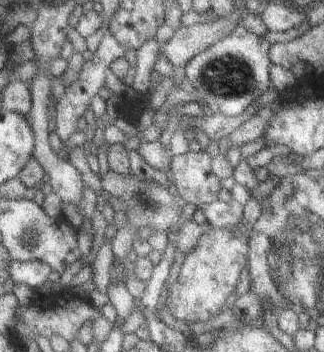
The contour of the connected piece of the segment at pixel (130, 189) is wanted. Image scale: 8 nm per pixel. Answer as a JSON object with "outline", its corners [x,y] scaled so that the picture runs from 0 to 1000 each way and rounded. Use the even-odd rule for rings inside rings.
{"outline":[[[333,483],[309,506],[309,526],[315,540],[336,548],[349,563],[370,563],[395,591],[392,599],[380,599],[392,616],[392,636],[361,651],[349,673],[336,679],[346,724],[367,747],[389,733],[392,719],[407,707],[407,673],[429,648],[522,662],[549,631],[565,571],[537,565],[515,545],[515,537],[497,531],[475,511],[432,511],[407,494],[361,494]]]}

